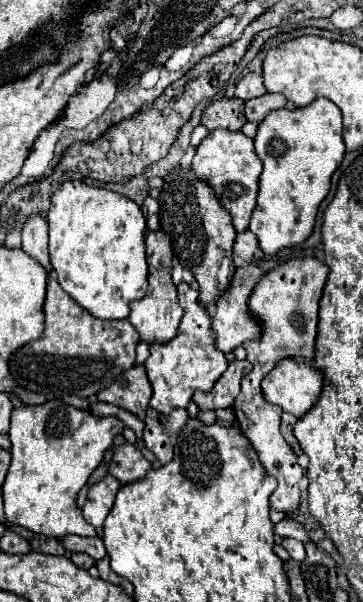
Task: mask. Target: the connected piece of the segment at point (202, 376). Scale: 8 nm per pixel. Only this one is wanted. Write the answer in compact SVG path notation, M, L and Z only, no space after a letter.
M180 283L178 299L180 307L184 309L184 317L178 325L178 335L168 343L150 345L150 357L144 363L152 385L150 407L154 407L162 415L168 415L172 409L186 407L196 389L210 391L228 365L224 353L212 349L212 333L208 333L210 315L206 307L198 303L198 291L188 283Z

